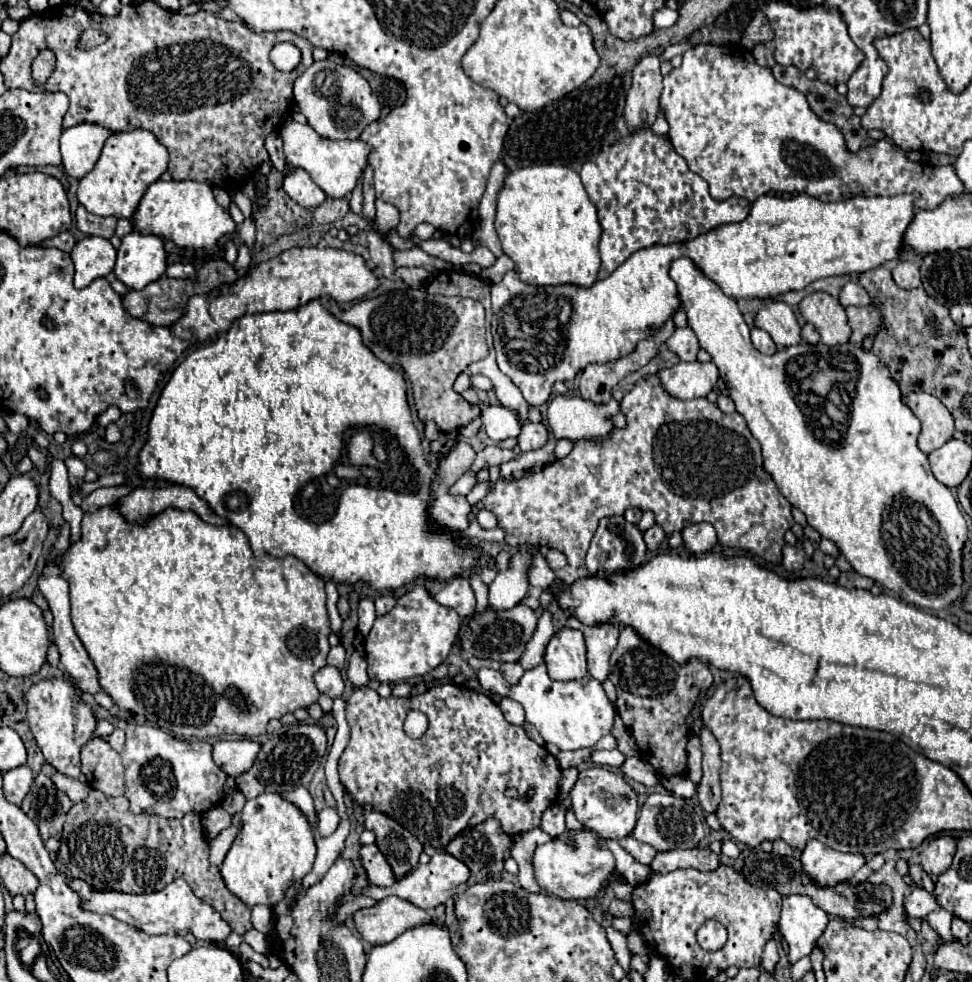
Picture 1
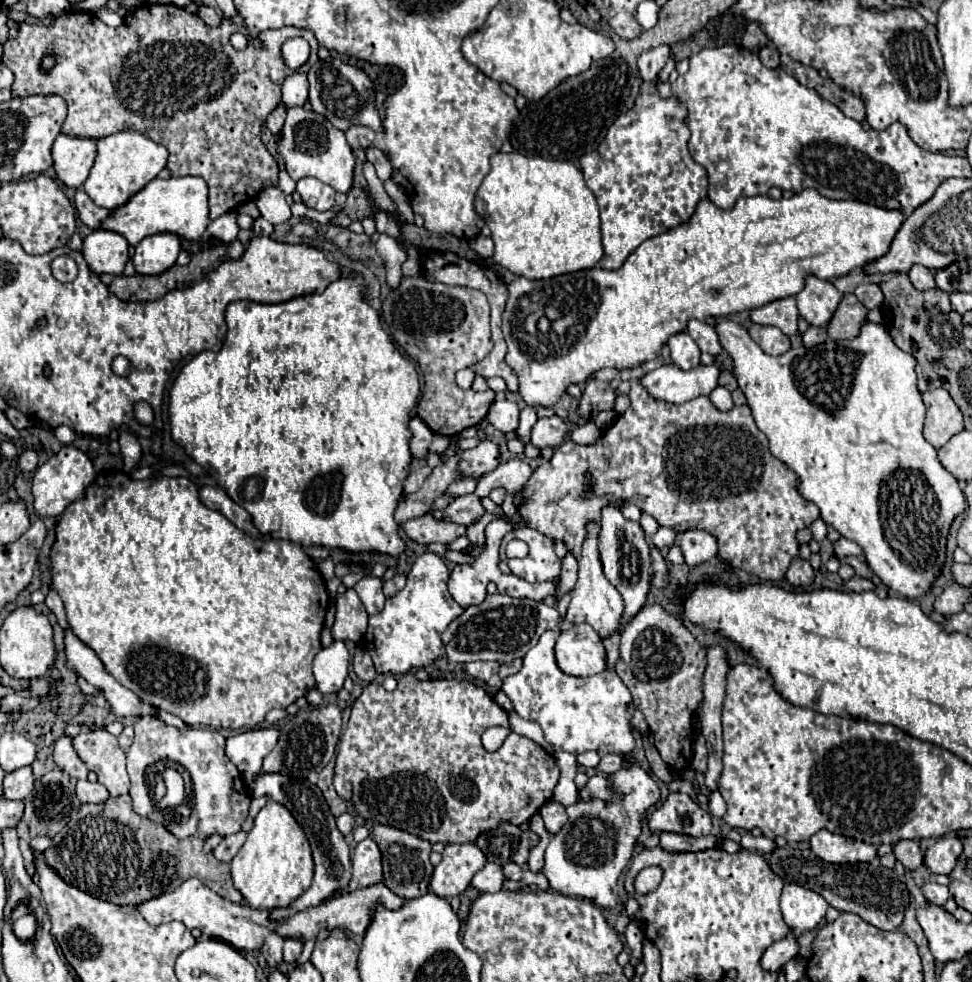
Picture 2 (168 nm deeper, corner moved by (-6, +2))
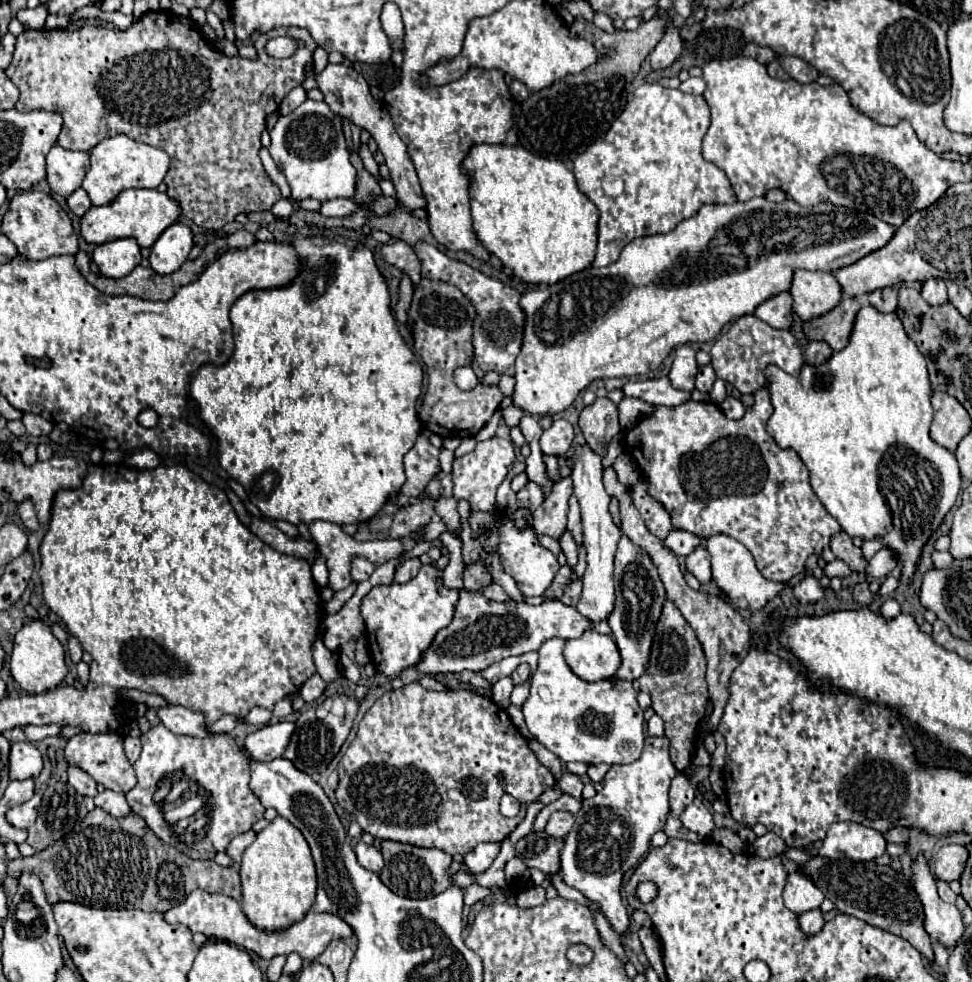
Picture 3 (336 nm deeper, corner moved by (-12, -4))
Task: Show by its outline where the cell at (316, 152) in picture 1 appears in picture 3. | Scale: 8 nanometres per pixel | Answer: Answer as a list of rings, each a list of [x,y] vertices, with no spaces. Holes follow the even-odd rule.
[[[306,100],[292,114],[280,116],[276,126],[270,130],[272,144],[270,156],[274,158],[278,170],[286,176],[294,200],[332,200],[332,198],[352,198],[356,170],[348,160],[348,148],[342,134],[340,116],[332,114],[326,102]]]

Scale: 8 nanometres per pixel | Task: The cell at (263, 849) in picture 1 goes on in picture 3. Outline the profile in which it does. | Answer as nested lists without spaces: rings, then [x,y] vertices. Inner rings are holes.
[[[278,816],[246,848],[242,864],[242,910],[258,930],[286,930],[300,922],[316,898],[316,870],[310,846],[302,832]]]

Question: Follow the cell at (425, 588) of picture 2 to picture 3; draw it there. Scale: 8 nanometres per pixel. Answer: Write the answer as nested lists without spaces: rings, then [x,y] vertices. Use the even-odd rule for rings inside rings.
[[[422,566],[418,576],[406,584],[392,582],[388,586],[374,586],[360,604],[360,612],[366,624],[368,650],[372,664],[378,672],[386,676],[396,676],[408,666],[414,666],[422,652],[430,646],[436,632],[450,624],[454,618],[454,604],[458,600],[458,590],[448,590],[442,586],[442,572],[434,566]]]

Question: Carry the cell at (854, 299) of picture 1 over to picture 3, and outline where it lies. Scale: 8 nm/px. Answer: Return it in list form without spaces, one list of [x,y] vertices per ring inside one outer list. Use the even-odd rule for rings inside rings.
[[[884,288],[874,290],[868,294],[868,300],[872,306],[876,306],[880,312],[894,312],[898,306],[898,290],[896,288]]]

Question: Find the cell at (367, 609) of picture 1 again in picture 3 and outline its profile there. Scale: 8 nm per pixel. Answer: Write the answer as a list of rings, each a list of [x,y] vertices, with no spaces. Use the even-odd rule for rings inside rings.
[[[356,556],[356,558],[352,560],[350,576],[352,576],[352,580],[354,580],[354,582],[368,580],[372,572],[374,572],[374,564],[372,564],[372,562],[368,562],[366,558],[360,558],[360,556]]]

